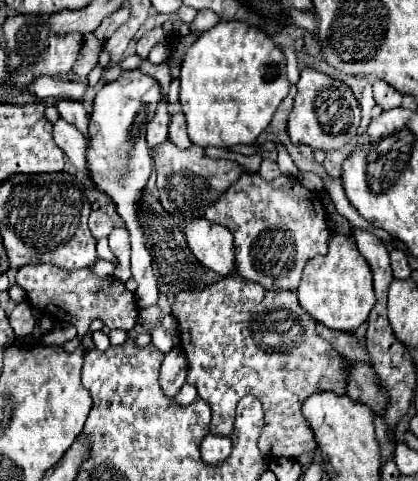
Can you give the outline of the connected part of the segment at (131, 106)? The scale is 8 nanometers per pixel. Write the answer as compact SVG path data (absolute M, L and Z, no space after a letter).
M123 71L113 83L103 85L93 101L91 109L91 123L89 123L89 137L87 137L87 169L93 185L103 191L113 205L117 207L117 213L121 215L129 235L131 235L131 269L133 279L139 283L139 289L135 293L139 307L151 307L157 303L157 279L151 269L151 255L145 247L145 237L139 225L139 203L143 197L143 191L147 187L149 175L151 175L151 149L143 141L145 127L155 115L155 109L159 105L159 83L137 71Z

